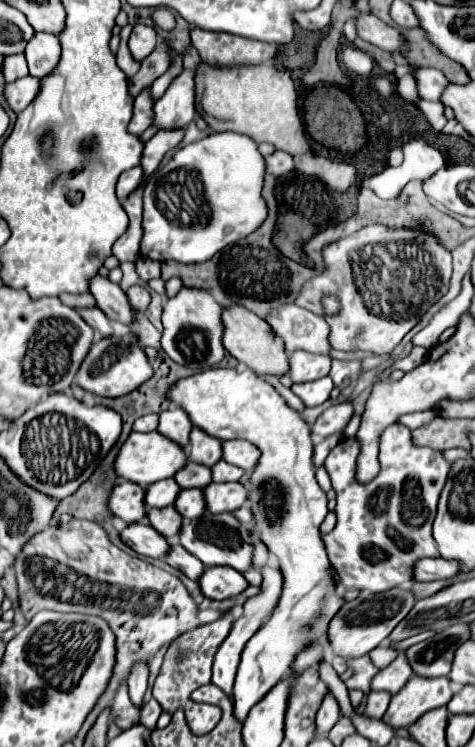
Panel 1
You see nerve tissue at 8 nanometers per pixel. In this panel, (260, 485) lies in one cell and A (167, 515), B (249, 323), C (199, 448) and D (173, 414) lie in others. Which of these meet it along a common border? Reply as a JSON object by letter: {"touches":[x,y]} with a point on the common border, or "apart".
{"A":"apart","B":{"touches":[252,370]},"C":{"touches":[207,433]},"D":{"touches":[185,412]}}

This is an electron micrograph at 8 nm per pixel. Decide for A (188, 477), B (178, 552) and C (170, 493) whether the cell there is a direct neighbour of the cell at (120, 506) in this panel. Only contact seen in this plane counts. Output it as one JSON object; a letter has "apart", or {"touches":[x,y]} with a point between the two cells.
{"A":"apart","B":"apart","C":{"touches":[143,499]}}

